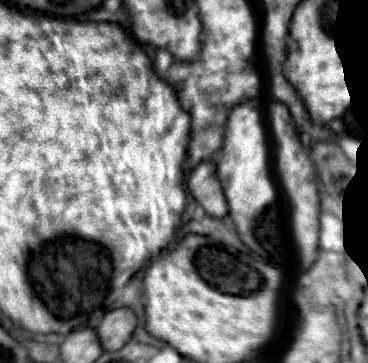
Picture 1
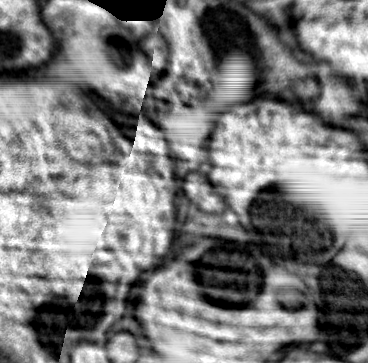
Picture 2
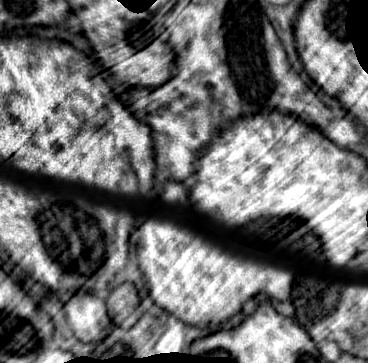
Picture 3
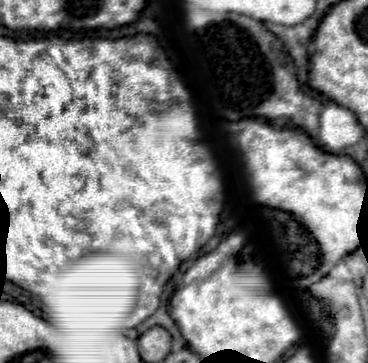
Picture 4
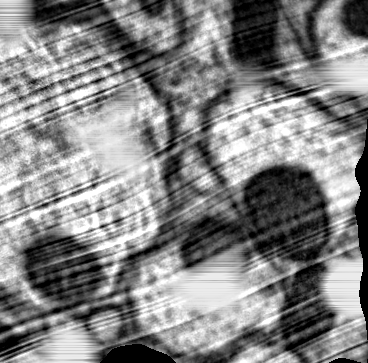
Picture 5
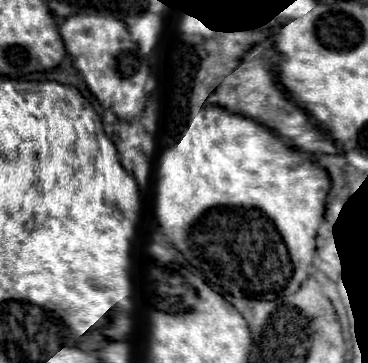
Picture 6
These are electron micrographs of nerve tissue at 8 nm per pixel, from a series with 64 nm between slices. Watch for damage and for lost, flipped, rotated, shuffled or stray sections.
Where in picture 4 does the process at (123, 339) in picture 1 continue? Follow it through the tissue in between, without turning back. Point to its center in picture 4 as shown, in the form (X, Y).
(155, 346)

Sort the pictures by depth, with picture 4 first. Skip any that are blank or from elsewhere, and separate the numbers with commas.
4, 2, 3, 5, 6, 1

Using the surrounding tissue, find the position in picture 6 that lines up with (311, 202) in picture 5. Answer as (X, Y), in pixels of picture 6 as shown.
(270, 233)

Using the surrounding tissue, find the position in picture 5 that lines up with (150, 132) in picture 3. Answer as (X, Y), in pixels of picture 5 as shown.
(168, 102)

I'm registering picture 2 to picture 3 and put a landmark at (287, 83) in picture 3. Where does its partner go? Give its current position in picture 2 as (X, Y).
(275, 66)

